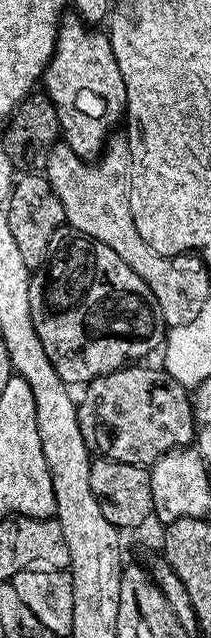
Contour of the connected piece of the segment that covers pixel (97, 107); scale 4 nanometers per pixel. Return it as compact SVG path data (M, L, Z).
M80 18L67 19L57 28L57 45L53 49L53 58L45 67L43 91L57 111L64 146L87 161L91 155L96 156L102 150L110 136L109 129L122 120L127 89L123 85L123 73L119 73L119 61L115 61L108 34L104 30L90 29Z

